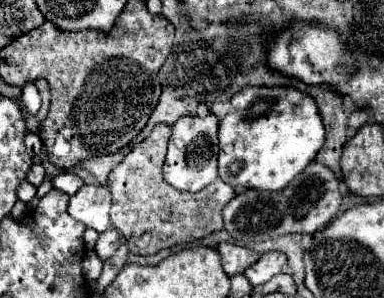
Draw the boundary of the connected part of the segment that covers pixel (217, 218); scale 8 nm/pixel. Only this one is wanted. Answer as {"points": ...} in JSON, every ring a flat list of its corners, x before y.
{"points":[[167,123,155,125,149,137,137,143,125,159,109,173,109,189,113,195,111,223,127,239,127,247,135,255,153,255,165,247,185,243,185,237,201,239,223,229,223,207,235,197,235,189,217,177,199,193,179,191,163,179,163,163,171,127]]}

